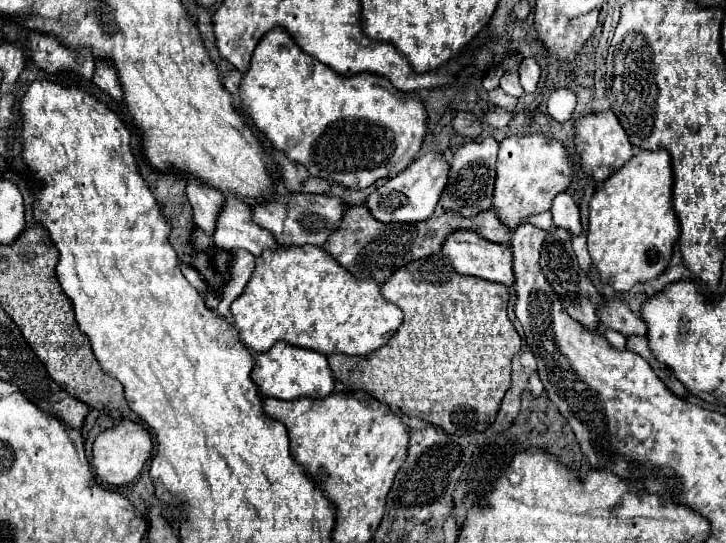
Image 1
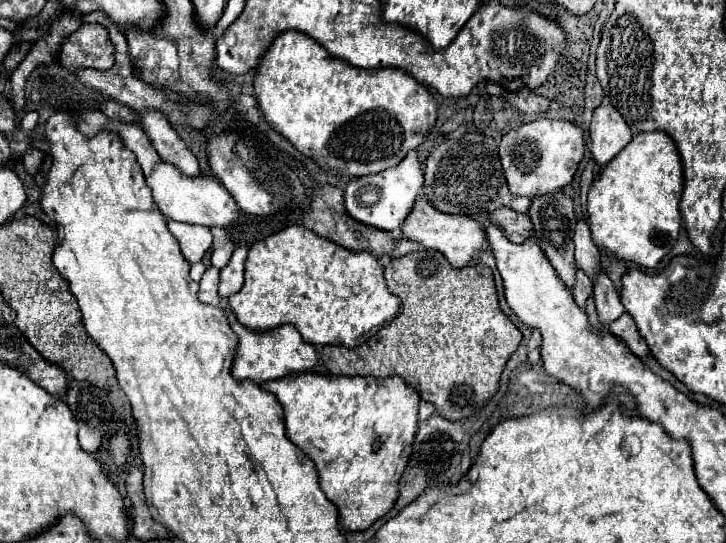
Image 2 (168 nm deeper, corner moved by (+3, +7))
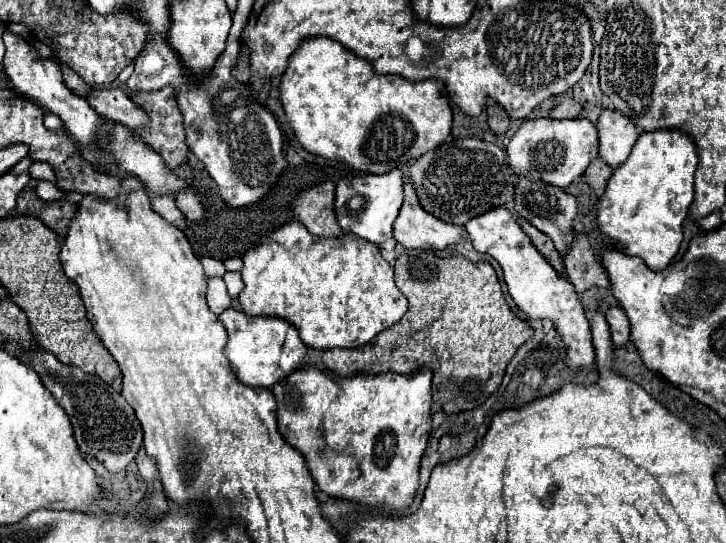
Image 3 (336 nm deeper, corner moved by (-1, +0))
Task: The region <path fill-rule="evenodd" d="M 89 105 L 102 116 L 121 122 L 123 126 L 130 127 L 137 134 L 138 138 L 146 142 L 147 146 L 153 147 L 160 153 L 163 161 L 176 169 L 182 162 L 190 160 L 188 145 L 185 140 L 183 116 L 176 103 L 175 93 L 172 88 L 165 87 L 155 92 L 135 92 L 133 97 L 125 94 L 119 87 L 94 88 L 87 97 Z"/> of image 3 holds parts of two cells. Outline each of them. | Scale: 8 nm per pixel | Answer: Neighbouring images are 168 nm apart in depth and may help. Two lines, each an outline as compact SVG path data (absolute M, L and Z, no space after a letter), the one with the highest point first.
M119 87L94 88L87 97L89 105L102 116L121 122L133 131L148 129L151 123L146 110L134 103L133 97L125 94Z
M165 87L155 92L135 92L133 100L137 106L146 110L151 119L148 129L135 131L138 138L141 138L147 146L153 147L156 152L160 153L163 161L166 161L166 164L172 169L179 168L182 162L190 160L191 156L185 140L183 116L176 103L174 90Z

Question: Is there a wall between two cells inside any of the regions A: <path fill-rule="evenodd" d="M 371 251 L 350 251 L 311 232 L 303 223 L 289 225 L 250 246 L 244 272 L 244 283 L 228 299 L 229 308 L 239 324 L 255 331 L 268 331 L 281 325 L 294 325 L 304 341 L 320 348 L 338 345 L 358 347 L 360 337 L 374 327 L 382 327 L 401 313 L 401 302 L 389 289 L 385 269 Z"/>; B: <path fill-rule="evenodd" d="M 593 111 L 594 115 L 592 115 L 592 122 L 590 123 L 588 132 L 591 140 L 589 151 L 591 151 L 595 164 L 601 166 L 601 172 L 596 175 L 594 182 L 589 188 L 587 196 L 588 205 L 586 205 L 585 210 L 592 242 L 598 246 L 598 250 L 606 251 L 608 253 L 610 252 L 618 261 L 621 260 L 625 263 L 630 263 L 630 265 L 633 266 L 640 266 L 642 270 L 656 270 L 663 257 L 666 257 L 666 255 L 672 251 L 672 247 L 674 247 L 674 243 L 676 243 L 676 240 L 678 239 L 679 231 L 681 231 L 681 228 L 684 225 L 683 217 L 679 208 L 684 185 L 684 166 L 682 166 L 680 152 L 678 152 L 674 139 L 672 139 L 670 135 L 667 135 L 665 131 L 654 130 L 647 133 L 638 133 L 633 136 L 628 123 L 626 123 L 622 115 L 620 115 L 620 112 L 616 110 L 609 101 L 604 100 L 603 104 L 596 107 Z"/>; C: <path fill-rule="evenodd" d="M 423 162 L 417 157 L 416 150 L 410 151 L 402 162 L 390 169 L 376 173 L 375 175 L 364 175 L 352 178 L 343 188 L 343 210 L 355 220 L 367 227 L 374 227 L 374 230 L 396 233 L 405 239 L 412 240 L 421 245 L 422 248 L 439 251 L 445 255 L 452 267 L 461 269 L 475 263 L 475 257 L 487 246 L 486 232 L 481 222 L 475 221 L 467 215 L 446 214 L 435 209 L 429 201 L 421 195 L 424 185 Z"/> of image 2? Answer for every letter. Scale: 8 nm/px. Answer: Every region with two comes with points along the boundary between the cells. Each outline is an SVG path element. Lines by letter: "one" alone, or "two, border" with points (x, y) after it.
A: one
B: two, border (633, 136), (618, 153), (601, 168)
C: two, border (420, 195), (414, 200), (398, 227), (399, 230)

